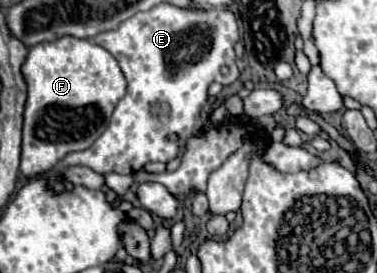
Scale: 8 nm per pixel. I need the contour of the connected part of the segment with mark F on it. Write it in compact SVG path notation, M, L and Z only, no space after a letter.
M60 37L54 43L40 43L28 49L26 61L22 65L22 75L28 85L28 95L26 95L26 105L24 105L22 153L20 153L18 171L26 179L42 177L68 153L88 149L108 127L110 115L116 103L126 93L126 79L118 67L118 61L104 47L96 45L90 39Z

